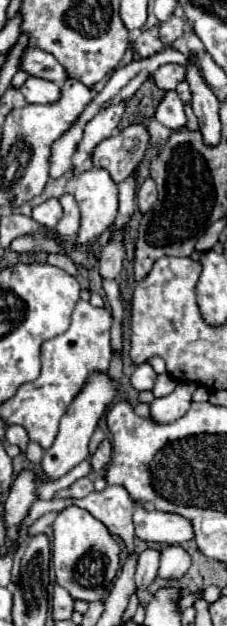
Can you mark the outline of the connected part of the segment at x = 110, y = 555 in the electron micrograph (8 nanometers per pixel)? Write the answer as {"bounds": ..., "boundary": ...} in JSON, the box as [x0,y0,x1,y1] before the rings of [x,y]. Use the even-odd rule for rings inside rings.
{"bounds":[53,507,119,603],"boundary":[[[67,507],[53,523],[53,567],[57,583],[67,589],[73,599],[91,603],[109,595],[119,569],[119,551],[119,545],[113,541],[105,525],[85,509]]]}

